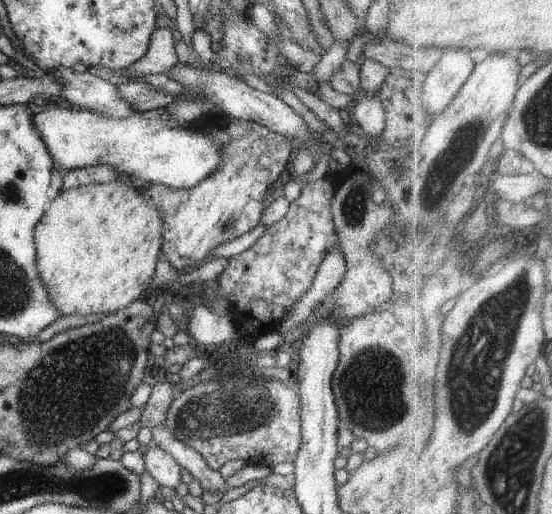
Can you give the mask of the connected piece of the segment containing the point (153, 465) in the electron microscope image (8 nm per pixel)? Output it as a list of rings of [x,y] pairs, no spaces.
[[[151,443],[143,458],[145,470],[159,485],[175,488],[185,480],[180,464],[163,447]]]

